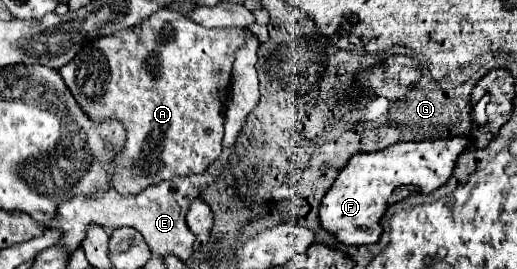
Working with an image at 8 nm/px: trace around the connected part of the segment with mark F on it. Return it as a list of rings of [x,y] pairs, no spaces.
[[[447,138],[447,140],[423,140],[403,142],[389,146],[387,150],[373,154],[357,154],[349,160],[335,186],[327,192],[321,202],[319,218],[321,226],[329,230],[343,244],[377,244],[381,238],[381,218],[391,206],[421,192],[433,192],[447,184],[453,176],[457,158],[471,148],[471,138]]]

